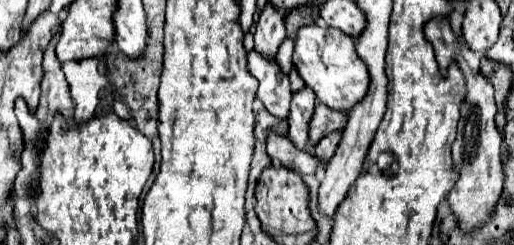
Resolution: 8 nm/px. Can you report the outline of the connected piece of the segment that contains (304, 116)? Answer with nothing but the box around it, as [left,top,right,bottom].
[288,87,316,151]

